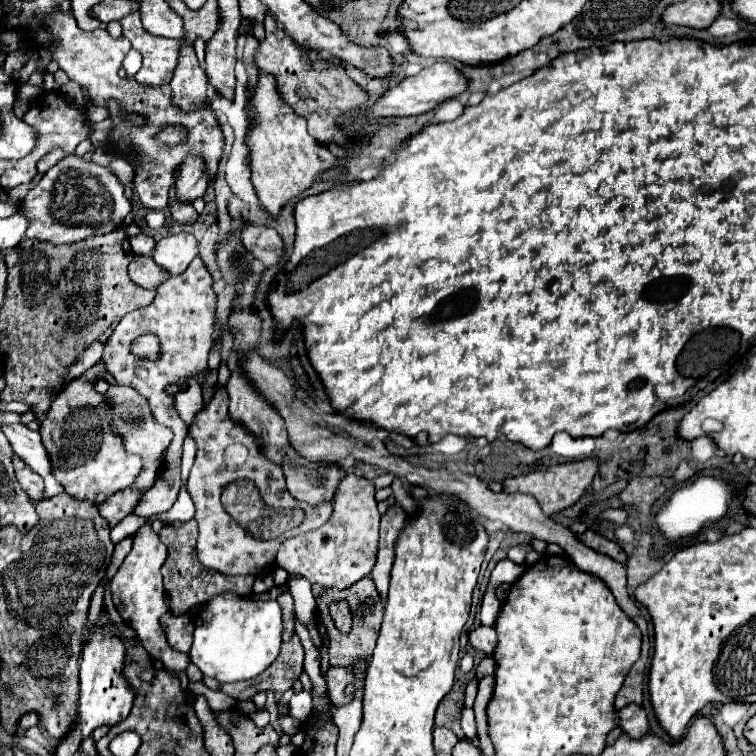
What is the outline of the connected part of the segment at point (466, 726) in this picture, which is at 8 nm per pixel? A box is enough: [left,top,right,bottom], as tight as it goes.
[461,706,477,738]

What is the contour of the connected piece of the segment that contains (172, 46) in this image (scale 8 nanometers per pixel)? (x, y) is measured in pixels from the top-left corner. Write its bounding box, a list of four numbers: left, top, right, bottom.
[121,12,181,86]

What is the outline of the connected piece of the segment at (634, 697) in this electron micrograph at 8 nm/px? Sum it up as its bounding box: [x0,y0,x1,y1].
[615,616,649,710]

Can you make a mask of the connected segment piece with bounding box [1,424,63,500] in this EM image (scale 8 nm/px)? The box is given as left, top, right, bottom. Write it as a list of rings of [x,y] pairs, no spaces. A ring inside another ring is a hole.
[[[5,424],[1,426],[3,434],[7,436],[13,452],[21,456],[25,464],[45,480],[45,492],[43,498],[53,498],[61,494],[63,490],[59,488],[57,480],[51,476],[51,464],[47,462],[47,452],[43,452],[43,444],[39,440],[39,432],[29,430],[25,424]]]

